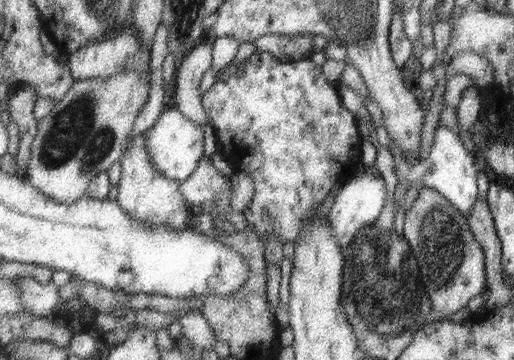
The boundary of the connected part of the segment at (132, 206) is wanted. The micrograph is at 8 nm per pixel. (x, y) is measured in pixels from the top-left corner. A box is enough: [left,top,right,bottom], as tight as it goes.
[117,133,194,231]

